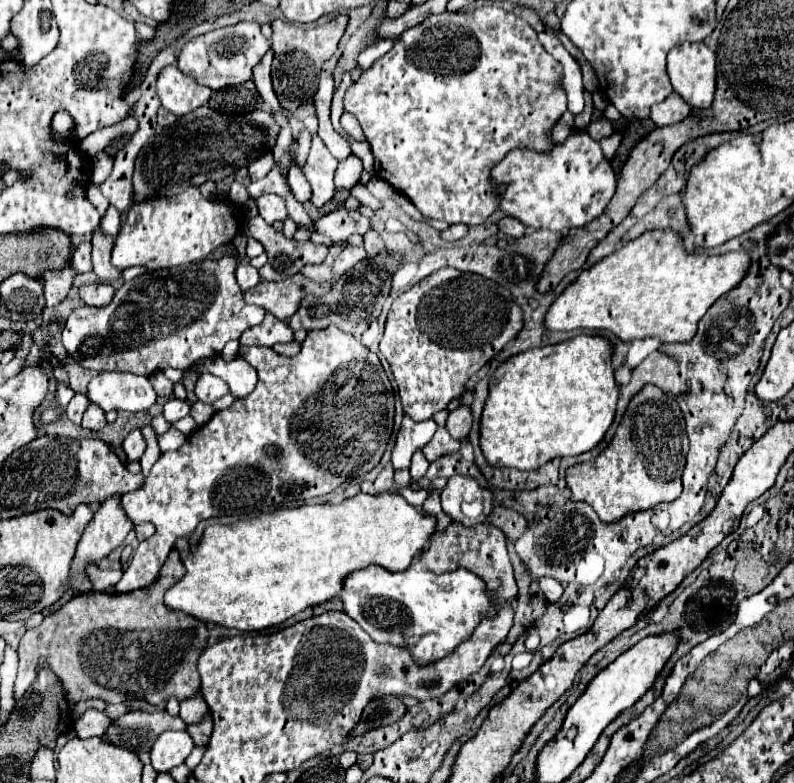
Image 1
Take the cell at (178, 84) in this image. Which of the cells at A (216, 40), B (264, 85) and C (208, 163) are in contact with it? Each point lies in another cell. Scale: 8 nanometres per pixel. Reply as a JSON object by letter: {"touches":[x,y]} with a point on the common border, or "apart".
{"A":{"touches":[193,78]},"B":"apart","C":{"touches":[198,107]}}

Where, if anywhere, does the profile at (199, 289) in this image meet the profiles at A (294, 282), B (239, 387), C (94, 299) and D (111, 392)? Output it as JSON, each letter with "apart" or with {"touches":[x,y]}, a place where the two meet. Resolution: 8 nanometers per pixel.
{"A":{"touches":[252,304]},"B":{"touches":[206,358]},"C":{"touches":[102,305]},"D":{"touches":[125,372]}}

